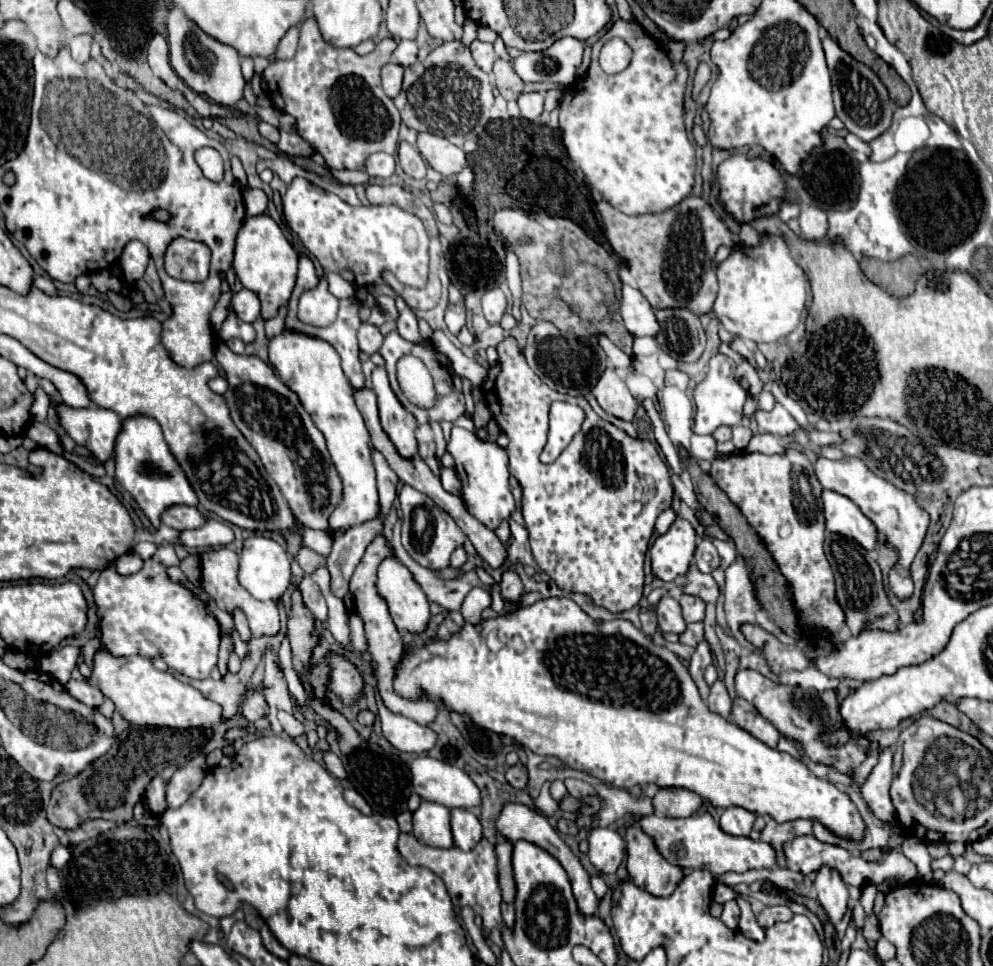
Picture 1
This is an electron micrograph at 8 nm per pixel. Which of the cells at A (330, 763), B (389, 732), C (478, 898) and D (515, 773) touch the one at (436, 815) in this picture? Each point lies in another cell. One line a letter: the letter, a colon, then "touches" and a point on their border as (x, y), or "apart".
A: apart
B: apart
C: touches (429, 845)
D: apart

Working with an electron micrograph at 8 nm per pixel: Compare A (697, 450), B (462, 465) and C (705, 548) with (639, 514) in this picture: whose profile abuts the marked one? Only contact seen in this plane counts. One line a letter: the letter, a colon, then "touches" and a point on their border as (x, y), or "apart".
A: apart
B: touches (507, 461)
C: apart

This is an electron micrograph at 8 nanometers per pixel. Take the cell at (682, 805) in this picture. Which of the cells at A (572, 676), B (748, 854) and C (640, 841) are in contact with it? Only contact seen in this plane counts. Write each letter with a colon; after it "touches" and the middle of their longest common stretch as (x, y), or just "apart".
A: touches (684, 789)
B: touches (674, 817)
C: apart

